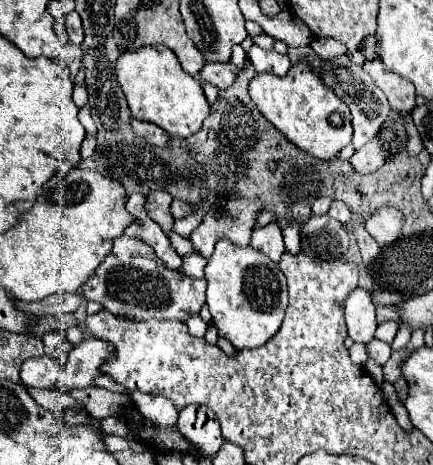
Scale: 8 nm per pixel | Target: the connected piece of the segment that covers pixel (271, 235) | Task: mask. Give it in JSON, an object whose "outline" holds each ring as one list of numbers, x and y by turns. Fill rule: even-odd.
{"outline":[[275,222,263,226,263,228,257,228,253,230,251,234,251,248,263,252,265,256,269,256,273,262,279,262,279,258,283,256,285,252,285,246,283,246,283,236,281,236,281,230]]}

